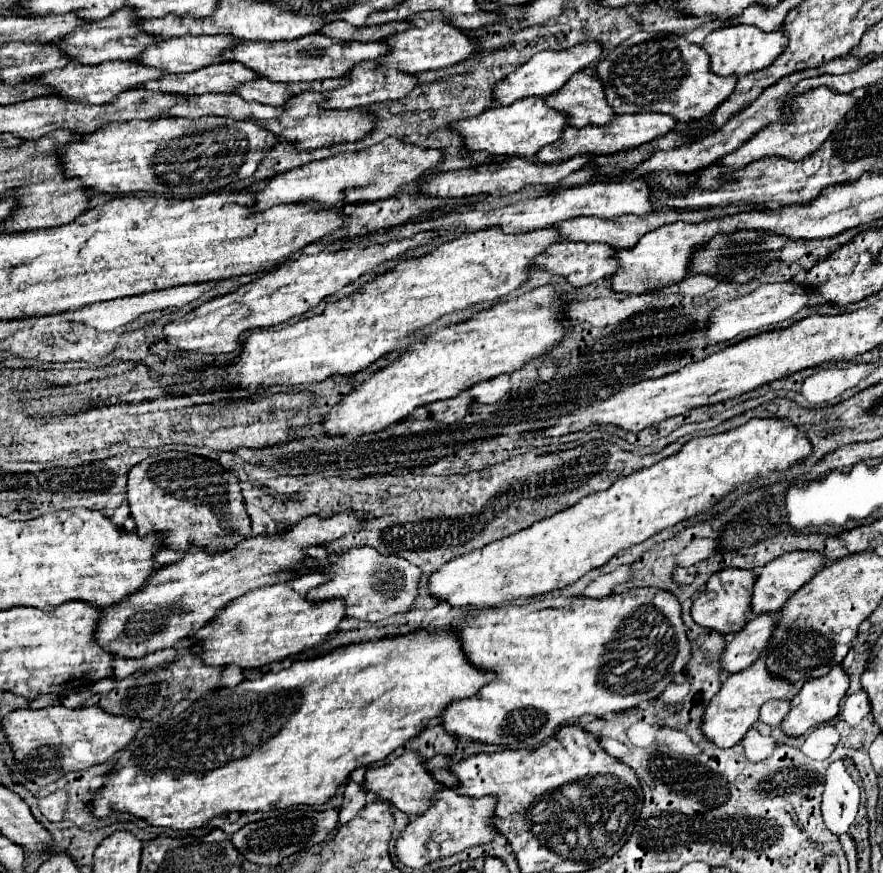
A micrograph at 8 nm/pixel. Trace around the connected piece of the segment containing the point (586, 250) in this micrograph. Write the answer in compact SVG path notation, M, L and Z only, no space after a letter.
M554 242L550 244L538 258L534 258L532 266L538 270L546 270L556 276L564 276L574 288L588 286L608 274L618 270L618 260L614 258L614 248L608 244L586 244L586 242Z

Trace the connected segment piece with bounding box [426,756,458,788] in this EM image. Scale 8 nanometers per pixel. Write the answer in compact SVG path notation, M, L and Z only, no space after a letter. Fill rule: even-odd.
M434 756L434 758L430 758L430 760L426 762L426 768L430 768L432 778L434 778L438 784L442 784L444 788L454 788L454 786L458 786L456 778L454 778L452 772L448 770L448 758L446 758L446 756Z

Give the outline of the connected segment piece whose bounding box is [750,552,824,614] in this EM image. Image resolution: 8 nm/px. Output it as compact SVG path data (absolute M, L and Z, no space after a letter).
M788 552L772 562L768 562L756 576L754 594L752 594L752 614L774 614L782 608L782 604L788 600L790 594L794 594L798 588L802 588L824 564L822 554L816 552Z

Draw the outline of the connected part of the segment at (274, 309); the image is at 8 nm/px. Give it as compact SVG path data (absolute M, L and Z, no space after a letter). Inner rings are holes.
M420 232L414 238L392 240L386 244L354 244L340 252L328 252L326 242L318 242L316 254L302 254L296 262L280 266L276 272L266 274L262 280L240 286L236 292L218 296L190 314L166 324L164 334L170 334L166 340L170 346L188 350L188 352L204 352L204 354L222 354L234 352L238 348L238 338L242 332L252 328L270 328L282 322L288 322L294 316L302 316L314 306L318 306L326 296L336 294L346 284L358 280L358 276L374 270L386 260L398 258L402 252L416 248L420 244L430 242L436 232Z

